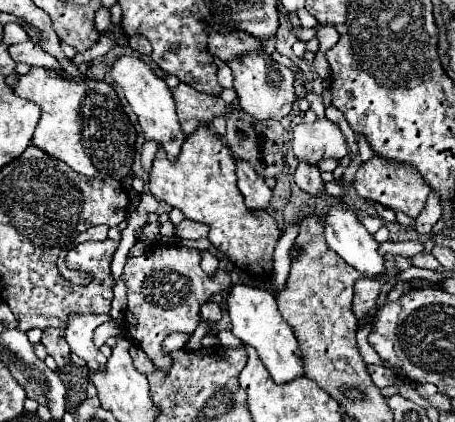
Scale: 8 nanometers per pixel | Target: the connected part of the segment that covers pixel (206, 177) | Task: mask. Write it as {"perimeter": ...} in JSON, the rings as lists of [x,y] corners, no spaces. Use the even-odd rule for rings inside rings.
{"perimeter":[[[199,125],[199,129],[185,139],[175,161],[169,161],[165,149],[159,147],[149,171],[149,191],[155,199],[181,209],[187,219],[207,223],[211,227],[209,241],[235,265],[253,277],[267,277],[273,267],[273,249],[281,231],[267,211],[247,211],[245,199],[237,189],[235,171],[237,157],[229,145],[225,145],[223,139],[209,129],[209,125]]]}

